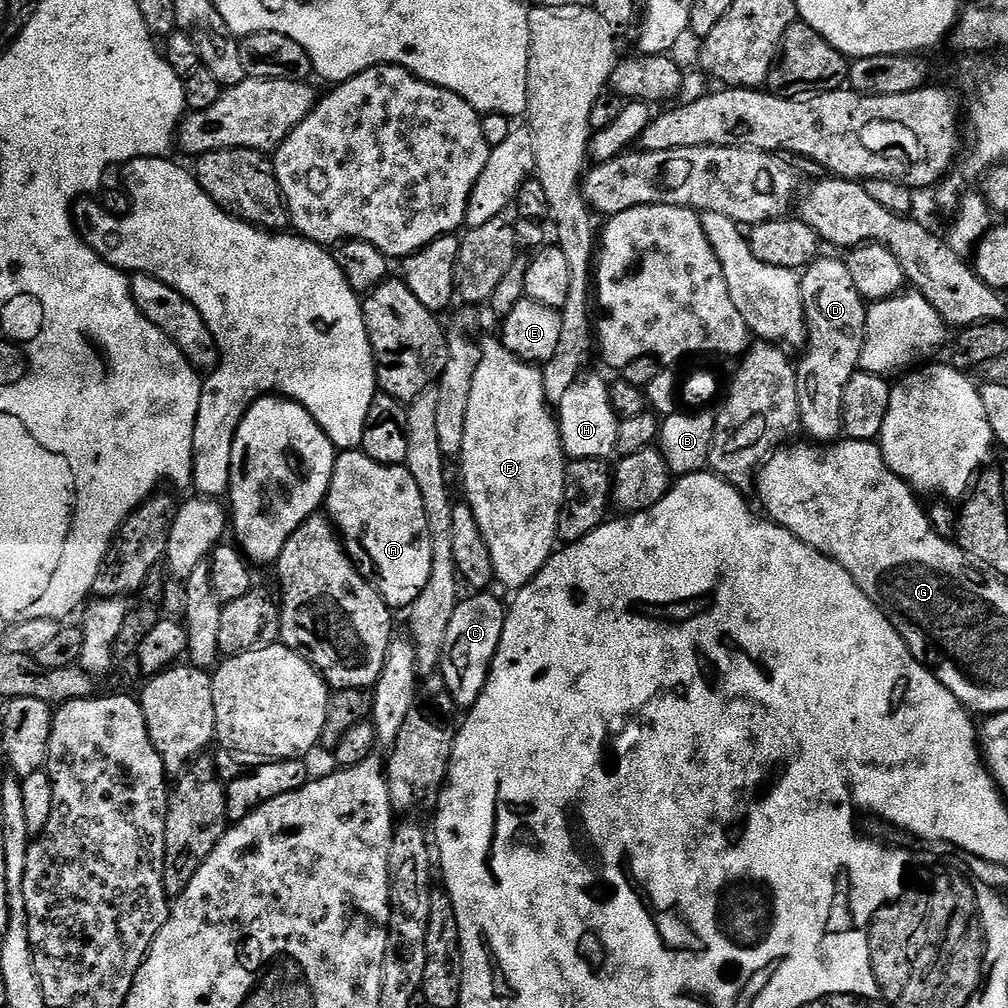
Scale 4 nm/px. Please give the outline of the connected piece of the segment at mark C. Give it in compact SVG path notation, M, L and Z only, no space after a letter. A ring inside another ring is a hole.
M472 594L472 597L461 599L454 610L454 618L450 618L450 626L446 630L446 642L444 653L440 655L439 675L444 677L446 686L450 690L452 700L457 709L468 710L478 702L482 690L488 681L488 673L492 670L492 659L498 650L498 642L502 638L504 629L504 617L506 615L506 604L503 604L492 594Z

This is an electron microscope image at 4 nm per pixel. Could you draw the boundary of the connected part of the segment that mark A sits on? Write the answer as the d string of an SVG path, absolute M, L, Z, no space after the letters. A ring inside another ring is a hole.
M344 450L334 462L334 474L330 478L326 497L326 515L336 526L348 557L356 565L364 579L393 610L411 609L412 604L426 590L432 573L432 543L430 526L426 522L426 506L422 506L422 490L414 482L414 474L398 464L374 462L362 450Z

